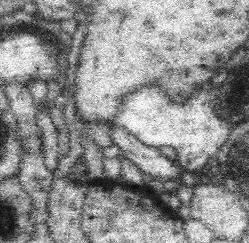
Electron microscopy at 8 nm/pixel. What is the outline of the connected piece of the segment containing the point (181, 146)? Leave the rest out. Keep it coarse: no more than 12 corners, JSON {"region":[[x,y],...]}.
{"region":[[139,89],[117,124],[145,145],[172,147],[195,173],[228,140],[229,121],[201,93],[173,105]]}

